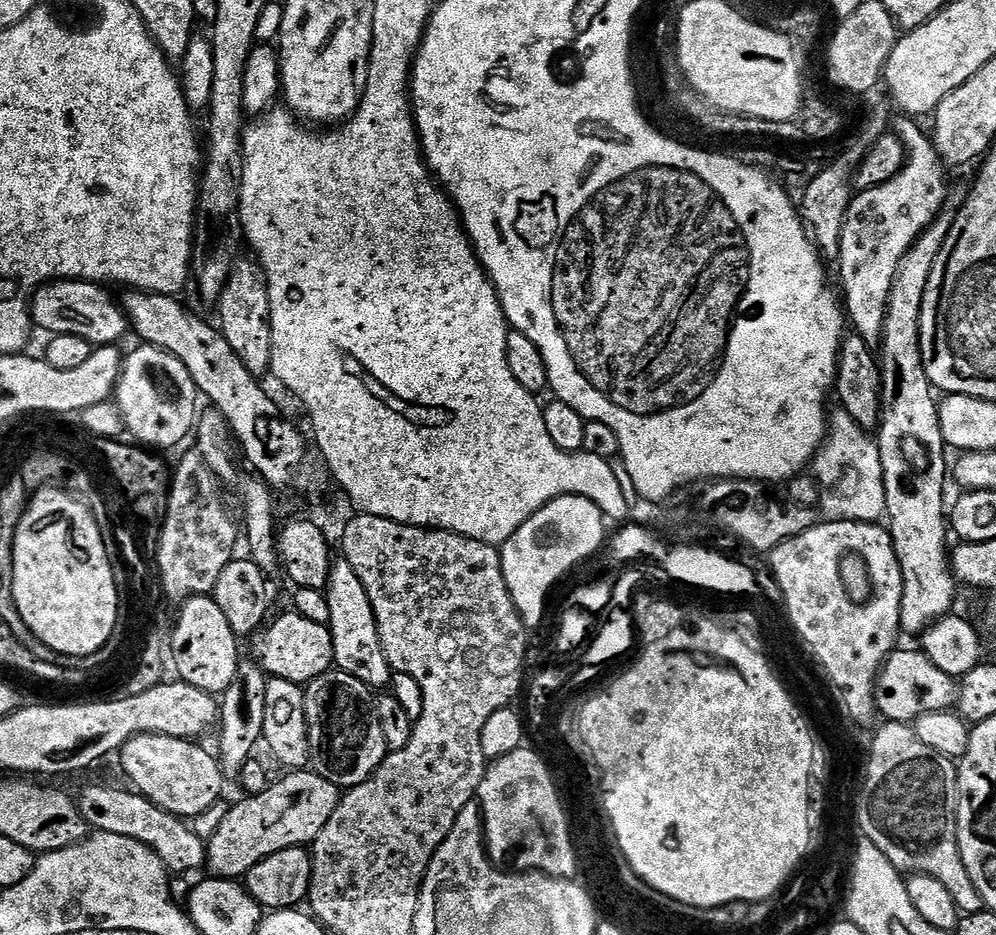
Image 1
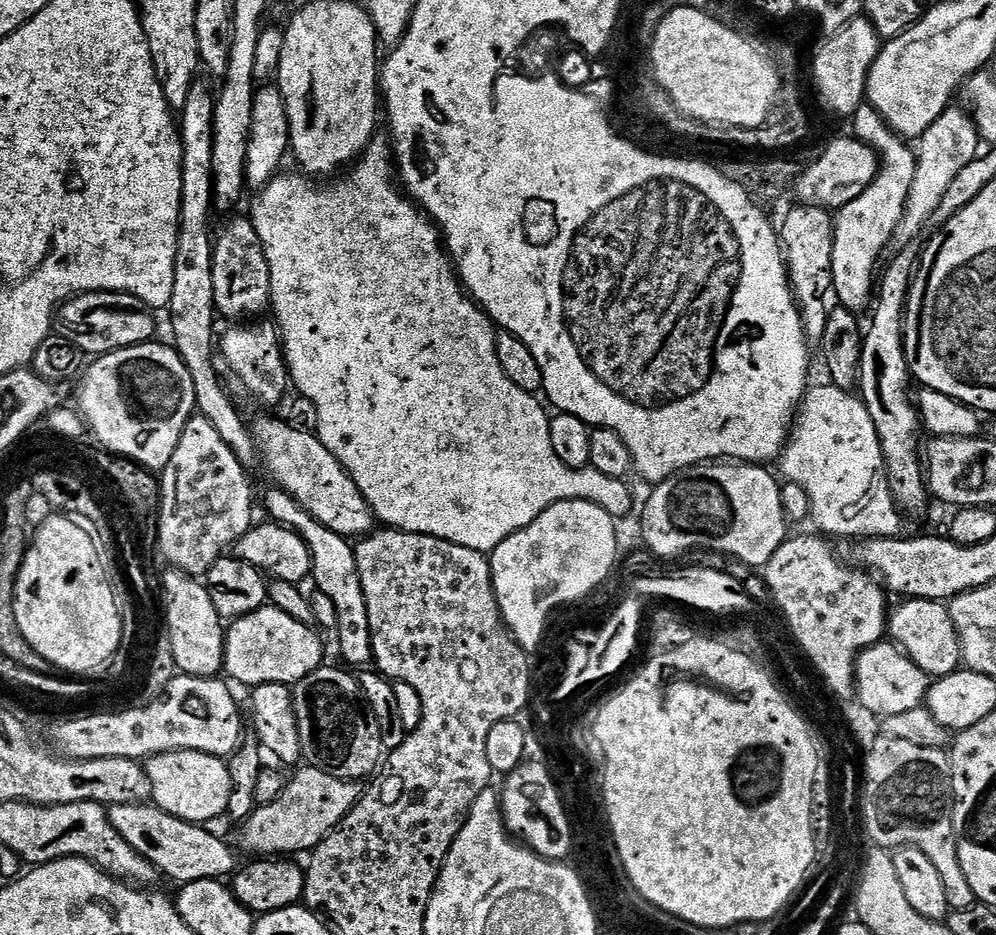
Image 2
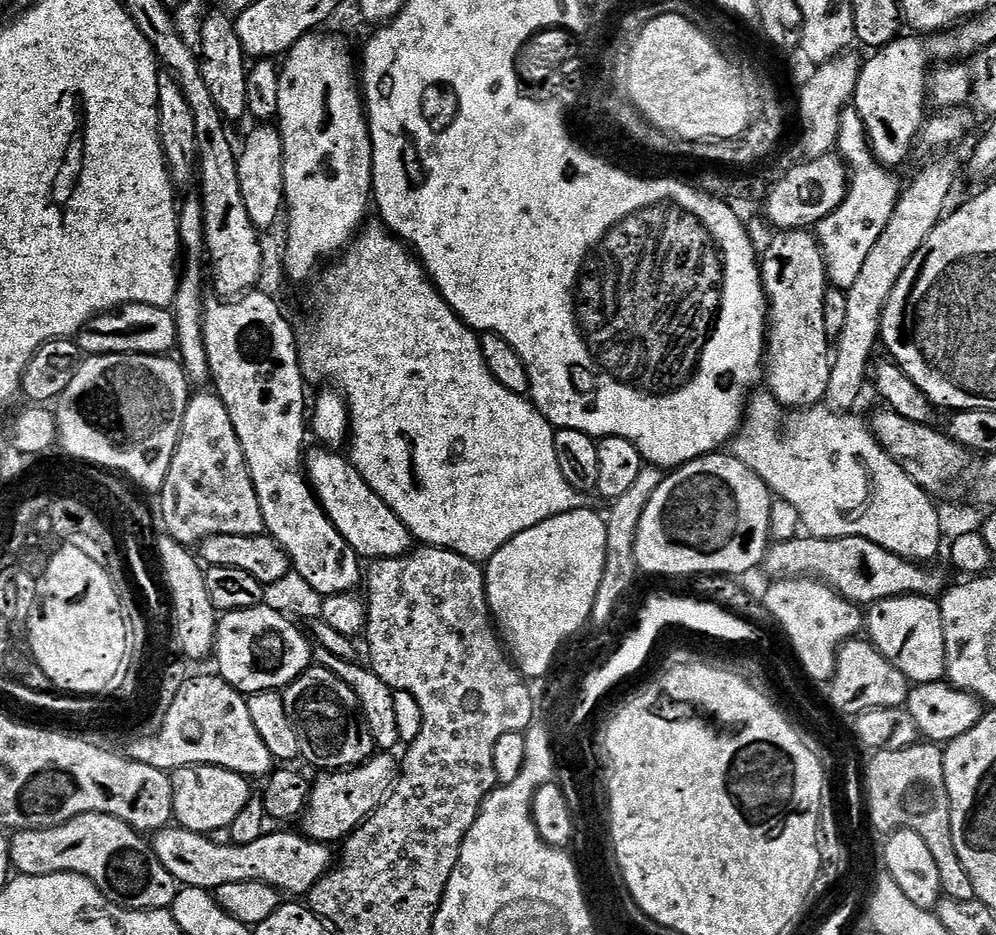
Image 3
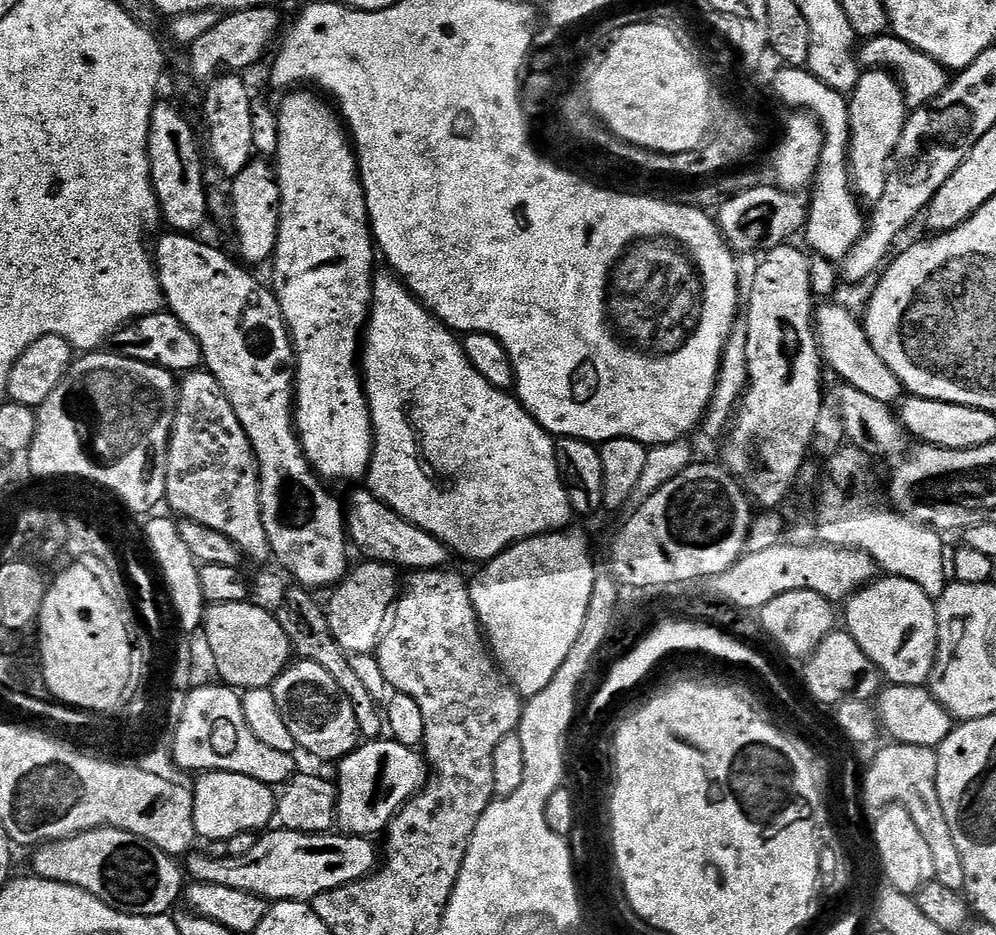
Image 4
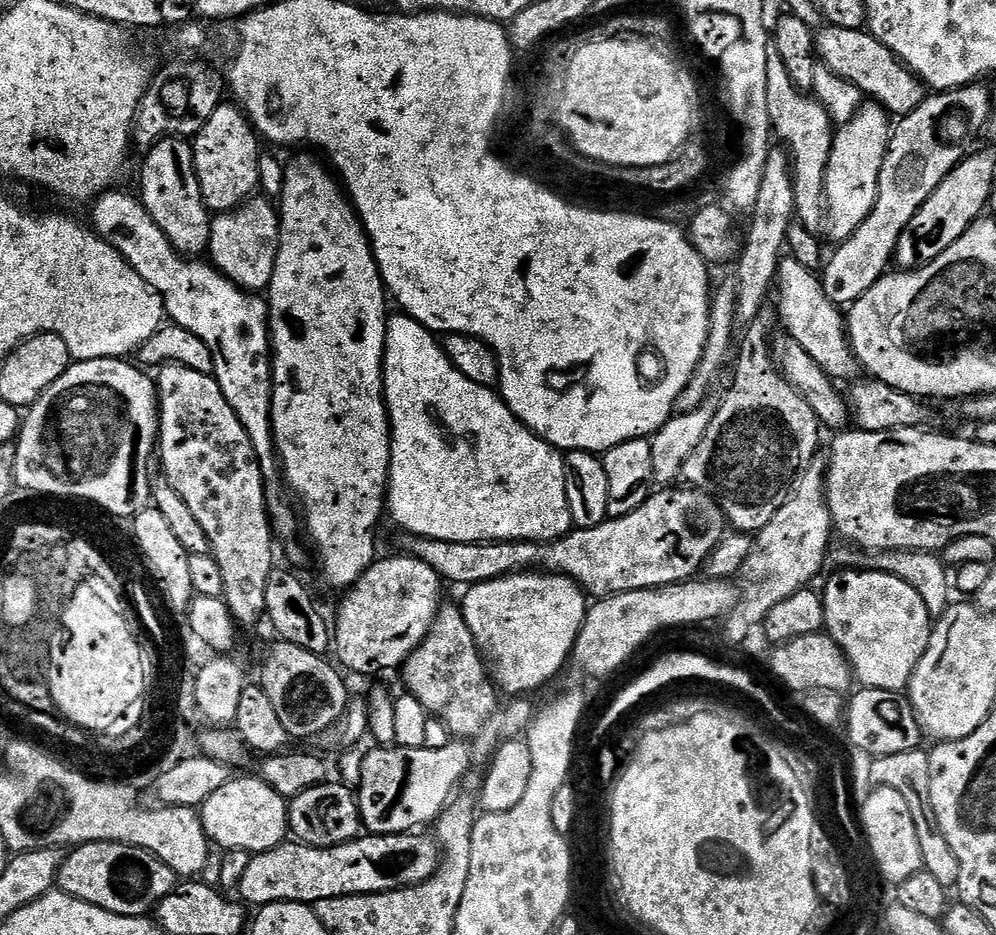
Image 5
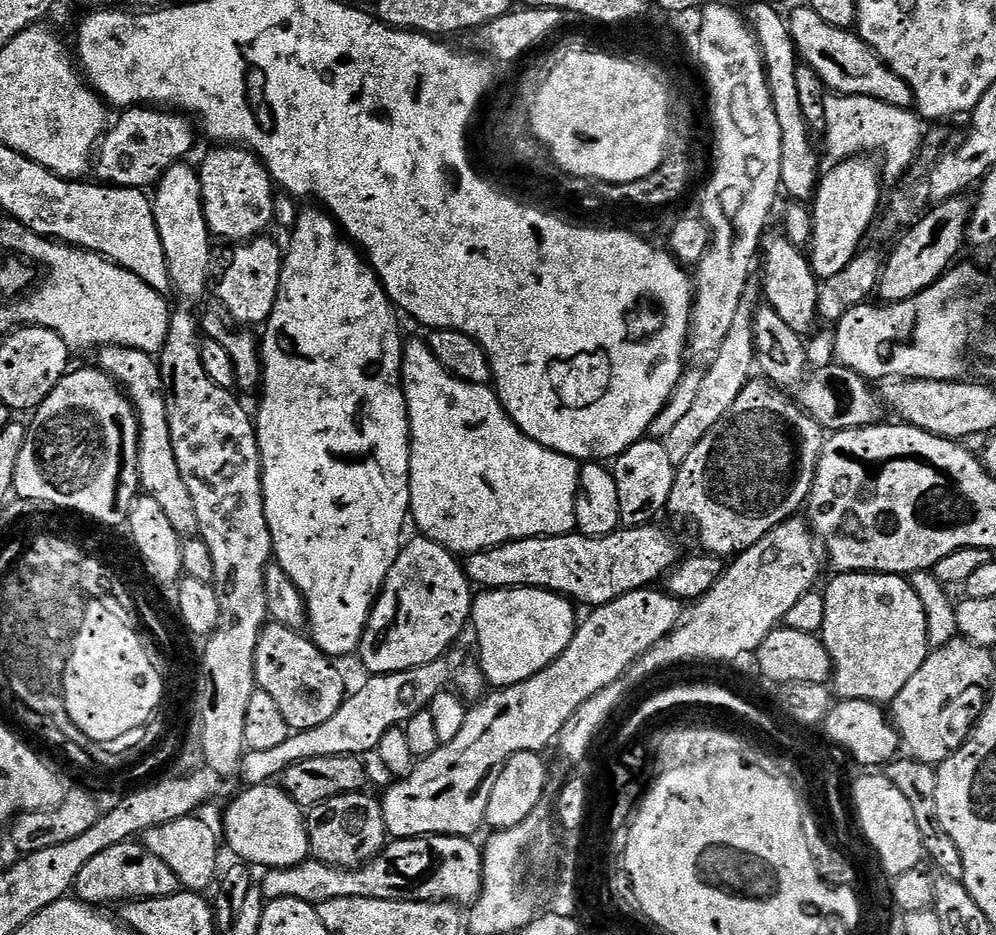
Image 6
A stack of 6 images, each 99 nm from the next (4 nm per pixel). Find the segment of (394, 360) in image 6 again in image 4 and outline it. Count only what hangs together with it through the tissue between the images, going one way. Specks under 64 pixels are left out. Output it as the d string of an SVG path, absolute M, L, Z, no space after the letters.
M312 90L289 91L285 95L288 97L278 105L277 130L280 137L274 171L280 182L280 225L276 254L270 261L270 287L276 293L284 324L292 338L294 427L300 437L304 457L316 475L325 481L363 481L372 461L373 438L372 419L368 399L364 396L358 357L362 352L362 333L372 306L372 267L376 264L376 256L378 260L378 249L372 238L368 200L364 197L360 166L349 133L337 109L323 95L308 91Z

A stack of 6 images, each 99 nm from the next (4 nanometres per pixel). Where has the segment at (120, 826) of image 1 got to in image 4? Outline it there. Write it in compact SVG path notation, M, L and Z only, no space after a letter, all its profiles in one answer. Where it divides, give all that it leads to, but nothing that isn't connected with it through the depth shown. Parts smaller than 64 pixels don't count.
M265 831L257 839L254 848L241 857L189 855L188 868L186 864L187 875L189 872L192 875L191 879L196 882L246 890L269 902L282 900L311 902L318 894L341 888L342 885L371 875L380 862L380 857L378 858L376 848L372 844L374 842L367 837L351 836L341 832L272 831Z

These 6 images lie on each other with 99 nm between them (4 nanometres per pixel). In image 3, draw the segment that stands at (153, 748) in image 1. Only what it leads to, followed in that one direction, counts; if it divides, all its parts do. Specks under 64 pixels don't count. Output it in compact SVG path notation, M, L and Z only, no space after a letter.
M191 764L185 768L177 768L170 776L172 782L172 814L175 823L181 828L191 832L202 832L205 834L216 834L216 831L227 829L238 817L240 811L250 804L248 798L249 781L237 772L231 772L218 766L209 764Z

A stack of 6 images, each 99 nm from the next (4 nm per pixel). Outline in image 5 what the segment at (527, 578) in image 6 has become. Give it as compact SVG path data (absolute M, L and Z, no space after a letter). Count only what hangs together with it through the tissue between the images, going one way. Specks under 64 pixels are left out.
M678 487L653 491L633 512L609 518L593 528L576 528L560 540L497 540L491 544L475 544L412 538L407 551L426 562L426 566L449 585L471 586L512 576L515 572L543 570L568 576L592 598L643 588L666 588L669 584L693 579L699 573L696 571L707 565L708 557L726 535L724 511L719 504L699 488Z

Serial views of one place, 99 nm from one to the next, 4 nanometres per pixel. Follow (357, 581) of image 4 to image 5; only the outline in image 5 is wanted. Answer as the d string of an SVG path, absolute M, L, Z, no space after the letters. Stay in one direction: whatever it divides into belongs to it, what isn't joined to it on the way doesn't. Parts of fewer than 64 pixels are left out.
M410 554L392 556L389 560L377 559L376 563L361 576L357 584L347 589L344 605L340 608L340 617L334 620L334 652L340 655L339 663L352 672L361 672L364 676L372 676L375 672L384 672L387 668L399 669L413 656L428 639L428 634L436 623L442 607L440 599L444 596L445 581L439 574L430 570L426 562L414 558Z

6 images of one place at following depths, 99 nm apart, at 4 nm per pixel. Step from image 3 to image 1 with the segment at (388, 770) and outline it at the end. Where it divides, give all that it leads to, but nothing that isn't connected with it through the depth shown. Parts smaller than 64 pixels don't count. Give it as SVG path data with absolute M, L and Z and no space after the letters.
M292 770L280 781L269 783L267 790L257 796L244 796L220 820L212 840L206 844L206 868L213 877L236 880L247 876L255 864L278 850L310 846L322 834L322 826L330 822L330 814L338 806L342 789L326 782L311 770Z

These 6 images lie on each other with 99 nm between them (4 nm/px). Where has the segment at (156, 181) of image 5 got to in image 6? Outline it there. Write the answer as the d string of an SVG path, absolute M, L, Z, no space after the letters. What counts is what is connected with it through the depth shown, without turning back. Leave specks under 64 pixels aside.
M181 162L170 166L160 183L155 185L154 199L152 200L152 213L154 222L158 226L158 234L162 238L162 250L166 254L168 263L168 279L171 287L188 304L196 304L204 296L204 291L209 291L210 277L214 272L214 248L212 252L213 237L208 231L206 214L203 213L203 194L200 185L200 174L195 167L191 168L188 162Z

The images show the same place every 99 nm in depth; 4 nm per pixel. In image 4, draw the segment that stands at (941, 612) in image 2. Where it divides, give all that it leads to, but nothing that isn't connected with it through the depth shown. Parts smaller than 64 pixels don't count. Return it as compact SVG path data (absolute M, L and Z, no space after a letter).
M885 575L883 578L877 578L867 584L861 592L849 596L843 608L843 627L854 638L854 642L858 642L858 646L862 646L866 658L870 658L870 662L874 662L874 666L882 673L885 681L919 688L927 685L933 679L938 643L936 606L933 597L928 596L918 586L914 586L914 582L903 580L897 576Z

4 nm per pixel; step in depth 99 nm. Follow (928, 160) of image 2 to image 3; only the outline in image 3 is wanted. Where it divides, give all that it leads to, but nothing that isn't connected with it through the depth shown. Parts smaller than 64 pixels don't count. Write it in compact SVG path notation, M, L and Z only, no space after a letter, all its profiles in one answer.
M948 160L941 164L928 164L901 191L894 214L890 216L881 237L862 264L854 286L847 289L845 325L834 342L830 382L827 383L827 393L823 399L826 408L847 413L855 409L853 406L862 392L870 356L879 341L880 320L885 302L910 258L918 252L922 242L945 215L955 176L956 172Z

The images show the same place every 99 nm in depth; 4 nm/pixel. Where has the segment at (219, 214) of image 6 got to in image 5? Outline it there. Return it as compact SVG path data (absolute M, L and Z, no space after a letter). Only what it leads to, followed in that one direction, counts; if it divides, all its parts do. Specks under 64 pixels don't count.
M222 102L206 126L193 139L195 169L209 211L226 214L247 203L260 188L261 139L244 110L235 103Z

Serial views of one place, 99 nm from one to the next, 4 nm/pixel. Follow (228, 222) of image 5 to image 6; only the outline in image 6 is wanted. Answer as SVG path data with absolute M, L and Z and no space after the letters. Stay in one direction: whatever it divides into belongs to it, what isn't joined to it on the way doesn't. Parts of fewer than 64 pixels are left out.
M261 234L247 242L236 242L219 249L218 263L214 268L214 292L220 304L235 323L240 326L263 326L268 323L277 298L280 297L280 279L284 269L284 252L271 240L271 235Z

